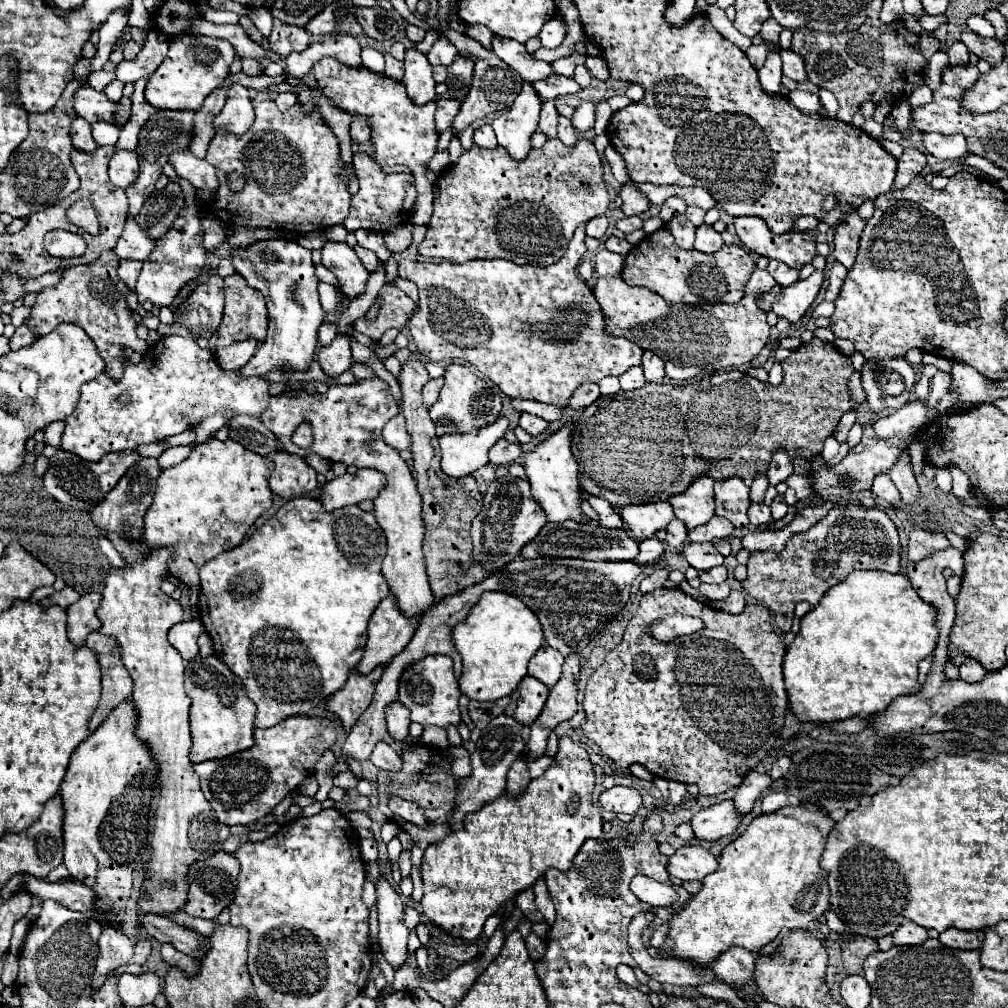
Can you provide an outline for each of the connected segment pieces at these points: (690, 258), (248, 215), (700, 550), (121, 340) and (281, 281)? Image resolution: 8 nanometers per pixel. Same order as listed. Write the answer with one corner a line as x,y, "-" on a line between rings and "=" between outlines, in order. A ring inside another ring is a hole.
667,227
655,231
653,235
647,235
639,245
635,245
631,249
631,253
625,257
625,269
621,273
623,281
627,285
641,285
641,287
647,287
651,289
653,293
661,295
667,303
689,303
689,305
695,305
695,303
739,303
741,297
745,295
745,285
751,277
755,269
755,261
751,259
749,251
737,247
737,245
723,245
717,253
701,253
701,251
685,251
681,247
675,245
673,241
673,235
=
259,93
253,99
255,107
255,123
245,135
233,135
227,131
217,131
213,137
207,161
217,169
219,187
207,211
213,213
219,221
227,223
229,227
267,227
267,229
289,229
295,233
313,233
343,223
349,213
351,195
347,191
347,181
343,173
343,161
339,159
339,143
333,131
323,123
319,111
315,109
311,115
303,113
301,105
293,109
279,111
277,105
267,97
267,93
-
237,171
239,175
245,173
247,185
241,193
231,193
227,187
225,173
=
687,543
681,549
681,557
697,571
705,571
715,565
723,565
723,555
719,553
711,555
711,543
=
103,251
97,261
89,265
75,265
63,271
63,277
57,285
45,287
39,295
35,305
31,307
29,317
25,319
27,327
33,331
35,337
51,333
59,323
75,323
79,325
97,345
101,357
105,359
105,373
113,381
123,377
123,363
125,363
125,347
133,351
145,353
147,345
135,333
137,323
133,319
133,311
127,307
127,291
129,287
117,277
119,257
113,251
=
269,239
253,243
247,249
233,251
231,261
237,273
243,275
253,289
259,289
267,297
267,301
271,301
267,339
259,345
255,357
251,357
249,363
243,365
237,373
241,373
241,377
253,377
267,371
295,373
309,369
317,345
317,331
325,321
325,311
317,295
319,279
315,275
311,251
293,241
-
281,365
289,365
291,369
281,369

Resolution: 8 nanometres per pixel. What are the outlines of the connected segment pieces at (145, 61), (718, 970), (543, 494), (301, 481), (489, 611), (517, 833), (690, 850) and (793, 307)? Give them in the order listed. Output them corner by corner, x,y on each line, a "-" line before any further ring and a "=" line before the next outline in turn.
151,27
149,31
151,31
151,35
147,37
147,43
141,49
141,53
137,55
137,59
121,61
117,65
117,79
119,81
129,83
131,81
131,73
129,71
133,71
133,83
139,77
149,77
161,65
161,61
165,59
167,45
169,45
167,37
157,27
=
731,949
729,953
723,953
715,963
713,963
713,973
717,975
719,981
733,985
743,1001
751,1001
755,997
757,985
755,985
755,957
745,951
745,949
=
569,425
563,427
561,431
553,433
547,441
537,445
525,459
525,473
527,481
531,485
533,499
545,509
545,515
549,521
563,523
563,521
577,521
577,523
587,523
585,513
581,509
581,495
579,495
579,471
577,471
577,461
573,459
571,453
571,433
=
273,451
267,455
273,463
273,475
271,475
271,491
277,497
293,499
299,495
305,495
317,487
315,469
305,463
305,459
291,455
287,451
=
485,591
467,619
455,625
453,641
463,657
459,689
475,701
497,701
511,695
527,675
529,659
543,647
543,629
539,619
521,599
501,591
=
561,737
555,757
557,761
549,767
549,771
533,779
521,797
497,797
497,801
491,801
485,805
485,809
469,813
469,817
465,817
465,829
461,829
461,833
449,833
449,837
425,849
421,863
425,895
421,907
431,925
449,931
453,937
467,941
477,939
487,917
491,917
501,905
505,905
517,893
533,887
533,883
543,877
547,869
555,867
559,871
569,871
581,845
587,839
601,837
603,819
599,815
599,809
593,805
595,773
587,751
581,745
573,743
569,737
=
685,845
669,859
669,875
681,881
703,881
705,875
717,869
717,859
701,845
=
815,271
809,279
799,281
797,285
791,287
783,287
773,303
773,313
777,317
787,319
789,323
801,321
811,303
815,301
821,285
823,285
823,271

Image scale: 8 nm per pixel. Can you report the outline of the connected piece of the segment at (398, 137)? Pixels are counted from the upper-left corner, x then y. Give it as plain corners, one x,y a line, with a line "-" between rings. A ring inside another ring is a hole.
321,59
313,65
313,75
327,99
333,101
335,107
343,109
351,117
363,115
367,125
371,127
371,145
375,151
375,161
381,167
387,165
405,165
417,179
415,187
417,198
411,210
413,225
428,225
433,212
433,183
425,177
425,165
435,155
437,131
433,129
433,113
435,101
417,107
409,101
405,85
393,81
387,75
379,75
369,71
367,67
347,67
337,59

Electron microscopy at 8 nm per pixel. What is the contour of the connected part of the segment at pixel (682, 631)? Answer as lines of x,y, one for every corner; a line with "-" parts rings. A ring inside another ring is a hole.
665,615
657,621
653,621
653,625
649,625
649,635
657,641
669,643
677,637
697,633
703,627
705,627
705,623
701,619
693,619
687,615

